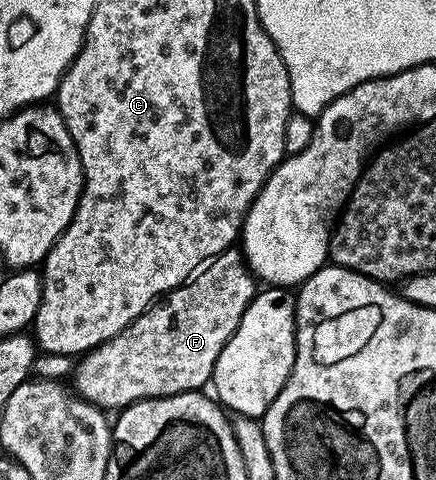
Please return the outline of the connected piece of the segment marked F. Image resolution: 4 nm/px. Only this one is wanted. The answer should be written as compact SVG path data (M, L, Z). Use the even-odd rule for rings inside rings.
M240 248L223 250L196 276L150 305L142 317L137 317L123 331L119 331L119 335L84 354L76 362L71 374L72 388L84 401L90 401L92 405L106 411L120 411L136 401L146 401L152 397L170 397L176 393L204 390L210 384L219 351L223 351L227 339L231 339L239 327L243 311L258 291L255 278L245 264L245 254Z

